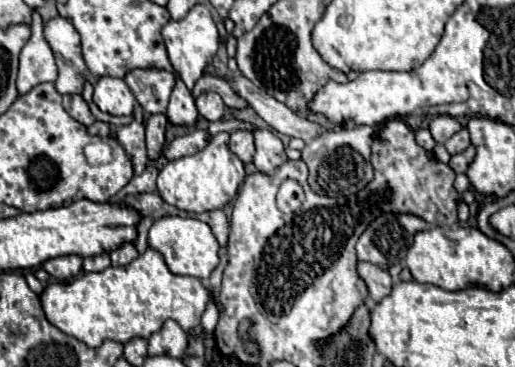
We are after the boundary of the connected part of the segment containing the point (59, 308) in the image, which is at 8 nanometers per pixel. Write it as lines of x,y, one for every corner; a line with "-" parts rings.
148,247
144,255
126,267
108,267
102,273
84,273
68,283
50,283
40,301
46,319
54,327
88,347
98,347
106,339
116,343
126,343
134,337
148,339
162,329
166,319
174,319
188,333
200,325
210,291
196,277
170,273
162,255

